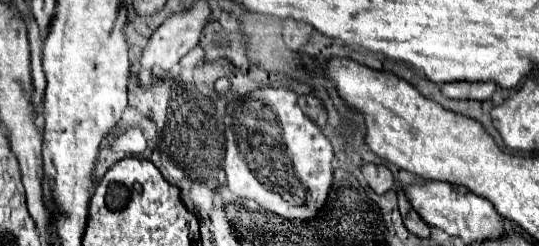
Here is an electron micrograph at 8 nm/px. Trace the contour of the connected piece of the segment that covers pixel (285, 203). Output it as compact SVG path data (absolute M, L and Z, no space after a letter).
M257 89L249 95L233 99L227 105L225 115L225 139L227 153L223 169L227 175L227 187L241 199L259 203L265 211L277 213L285 219L311 219L323 207L331 179L333 179L333 149L323 131L303 115L297 105L297 95L287 89Z

